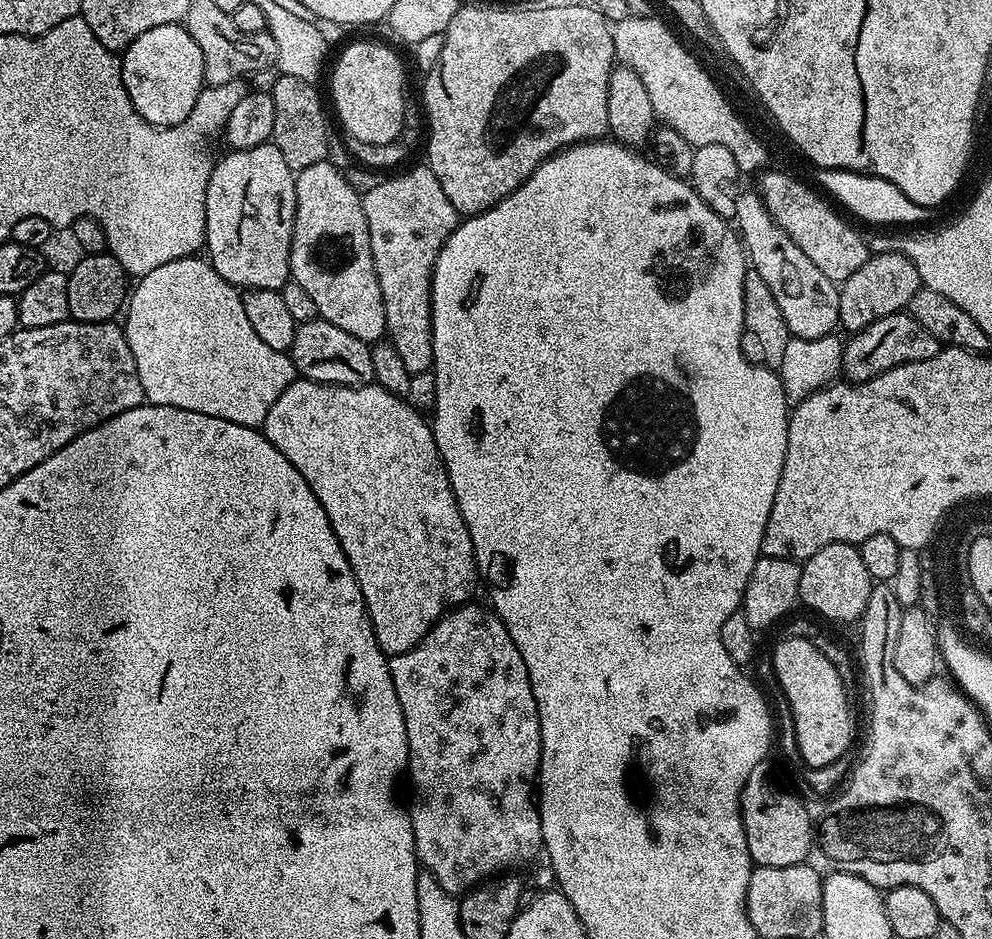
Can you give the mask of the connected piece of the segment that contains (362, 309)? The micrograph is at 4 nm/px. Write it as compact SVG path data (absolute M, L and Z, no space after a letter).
M323 160L306 170L295 173L296 213L290 242L291 279L314 301L319 319L354 334L369 346L385 339L386 310L382 302L382 290L378 286L378 274L374 270L374 258L370 250L370 230L366 226L366 214L362 196L347 182L343 171L332 162Z

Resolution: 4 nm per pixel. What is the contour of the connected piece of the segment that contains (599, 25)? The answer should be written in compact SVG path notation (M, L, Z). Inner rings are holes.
M574 2L552 4L549 8L483 8L480 4L472 4L469 8L464 8L464 6L457 7L454 18L450 18L450 26L443 33L444 45L442 46L442 54L438 54L438 62L423 77L424 108L428 111L428 160L426 160L426 167L434 174L434 178L438 178L442 190L446 190L446 198L450 198L450 202L456 207L457 213L469 217L476 215L477 212L485 212L487 208L494 207L498 202L502 202L502 198L506 198L511 192L518 190L518 186L522 186L522 182L526 182L526 178L530 178L530 174L534 174L534 170L542 161L554 155L555 152L559 152L561 148L569 148L571 144L583 144L585 140L599 140L608 132L606 90L610 86L610 74L618 59L614 42L612 41L610 21L602 14L598 14L598 10L590 10L590 6L578 6Z

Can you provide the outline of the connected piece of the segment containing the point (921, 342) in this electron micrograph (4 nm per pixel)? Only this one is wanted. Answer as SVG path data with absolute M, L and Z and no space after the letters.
M907 311L895 312L892 316L879 316L873 324L847 338L849 340L844 344L842 372L852 382L872 380L891 368L934 358L934 354L938 354L942 347L934 334L930 334L930 330L926 330L926 326L922 326Z

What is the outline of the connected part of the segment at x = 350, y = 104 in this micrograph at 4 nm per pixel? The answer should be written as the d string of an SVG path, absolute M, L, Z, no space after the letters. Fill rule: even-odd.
M352 44L336 60L336 69L332 72L332 100L336 103L336 116L340 119L340 124L345 128L348 136L361 139L368 143L389 143L401 135L399 133L404 128L404 68L400 65L400 60L384 44Z

